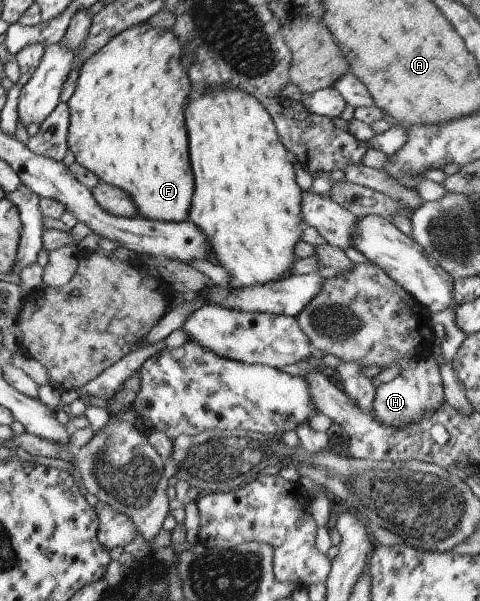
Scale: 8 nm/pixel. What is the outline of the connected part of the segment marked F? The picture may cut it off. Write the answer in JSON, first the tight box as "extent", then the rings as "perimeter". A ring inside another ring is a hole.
{"extent":[66,23,193,222],"perimeter":[[[146,23],[126,28],[82,62],[78,78],[76,78],[74,93],[66,103],[69,111],[67,149],[74,155],[74,161],[86,170],[94,173],[99,181],[124,190],[131,197],[132,203],[139,213],[138,216],[144,219],[173,222],[186,220],[193,194],[193,175],[189,164],[188,142],[186,142],[187,131],[184,119],[184,106],[188,104],[190,82],[186,78],[187,72],[184,72],[180,65],[182,58],[180,52],[182,52],[180,44],[170,28],[155,28]]]}

